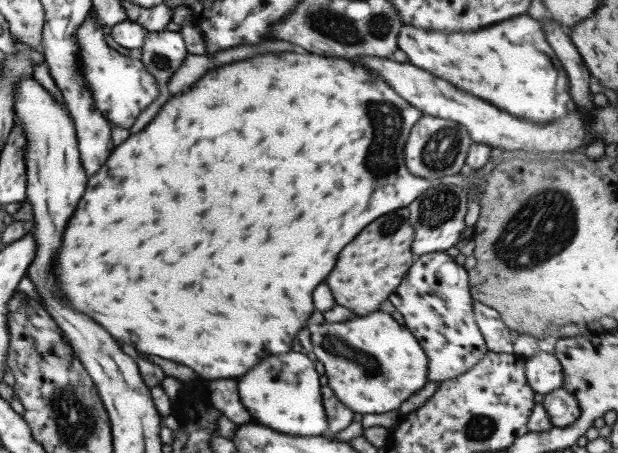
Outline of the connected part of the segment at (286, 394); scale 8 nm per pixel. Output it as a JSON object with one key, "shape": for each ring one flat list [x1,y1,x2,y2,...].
{"shape":[[299,352,283,353,281,356,269,356,261,360,257,366,253,366,245,376,237,380,237,390,239,390,239,401,247,412,253,416,252,420,259,425,279,431,284,435,291,436,319,436,326,434,327,422,325,422,325,412,321,406,320,385,323,380,314,370,314,358]]}

